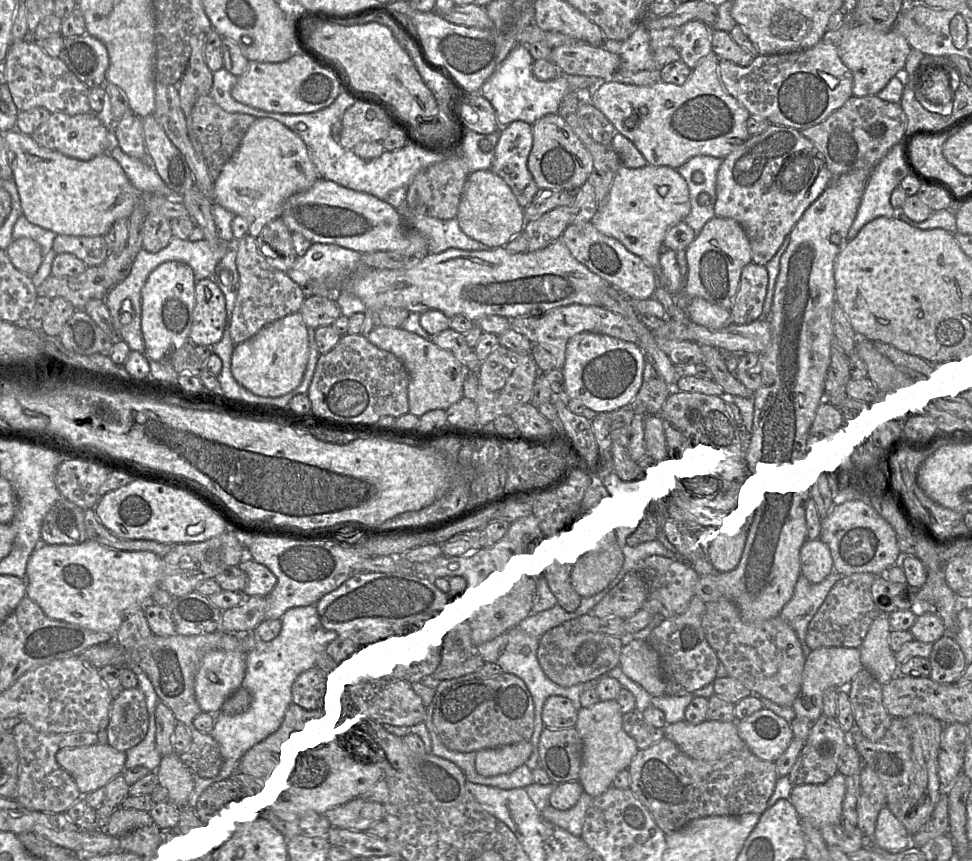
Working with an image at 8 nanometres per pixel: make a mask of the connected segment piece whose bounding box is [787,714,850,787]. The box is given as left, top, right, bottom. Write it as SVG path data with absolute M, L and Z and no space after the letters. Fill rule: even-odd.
M824 714L813 723L803 749L787 775L792 786L803 784L823 784L838 772L838 761L845 747L850 744L849 734L845 733L836 718Z

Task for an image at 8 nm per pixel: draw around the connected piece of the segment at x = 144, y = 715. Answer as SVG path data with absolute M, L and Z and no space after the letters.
M124 689L121 695L113 699L111 706L111 734L113 748L119 752L128 750L140 744L148 733L149 713L144 693L138 689Z

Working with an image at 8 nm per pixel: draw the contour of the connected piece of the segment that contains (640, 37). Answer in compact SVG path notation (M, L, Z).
M643 24L638 25L626 41L605 40L602 47L620 56L618 75L641 70L661 71L666 64L681 59L672 46L665 48L661 54L653 56L650 51L649 30Z

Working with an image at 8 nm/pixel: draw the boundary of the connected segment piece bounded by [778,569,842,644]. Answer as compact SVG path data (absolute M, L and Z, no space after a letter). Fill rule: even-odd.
M833 569L822 582L812 584L803 574L799 575L791 599L784 605L778 616L796 632L801 644L805 644L809 622L830 589L841 577L842 575Z

